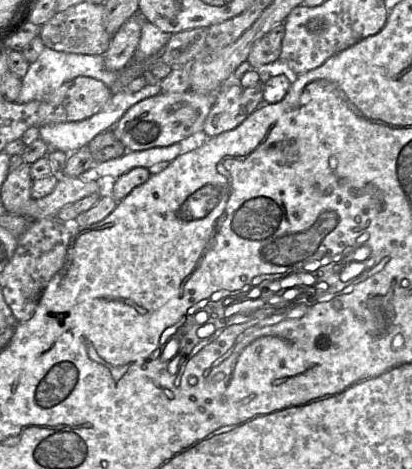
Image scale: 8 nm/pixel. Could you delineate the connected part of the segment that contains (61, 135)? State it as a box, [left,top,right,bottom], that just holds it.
[38,84,161,157]

